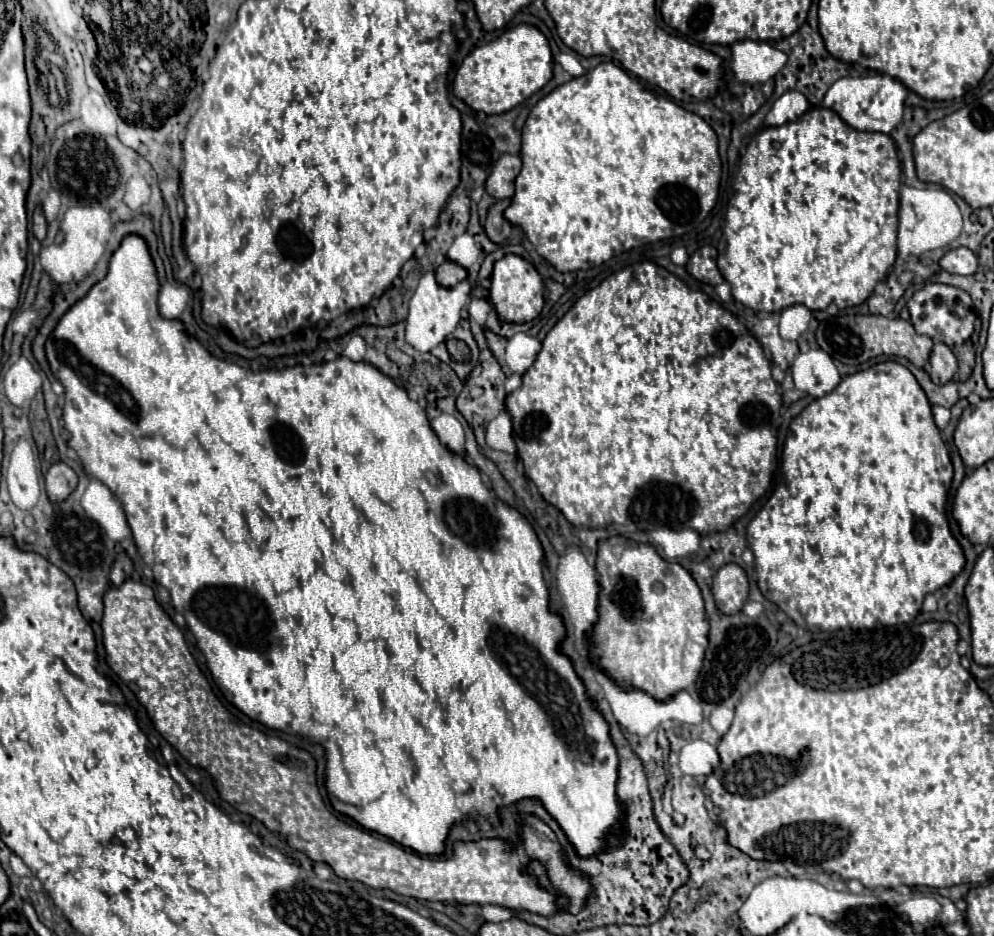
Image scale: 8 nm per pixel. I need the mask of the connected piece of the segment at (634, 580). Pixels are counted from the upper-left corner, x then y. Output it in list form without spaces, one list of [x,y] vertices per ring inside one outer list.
[[[627,538],[599,542],[599,622],[591,648],[597,664],[621,686],[641,688],[665,700],[697,680],[707,646],[707,620],[699,586],[691,574],[665,562],[653,546]]]

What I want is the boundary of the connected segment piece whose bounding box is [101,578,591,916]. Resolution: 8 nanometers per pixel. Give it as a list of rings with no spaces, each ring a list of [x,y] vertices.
[[[127,578],[121,586],[111,586],[105,596],[103,596],[105,612],[101,620],[101,630],[103,630],[103,646],[107,652],[107,666],[119,676],[123,684],[129,686],[129,690],[137,696],[139,704],[145,706],[147,716],[153,724],[153,728],[167,740],[171,742],[173,748],[195,768],[205,770],[219,792],[219,796],[229,802],[235,810],[245,812],[259,822],[263,822],[271,832],[281,834],[287,844],[303,854],[307,854],[315,862],[325,862],[333,868],[333,872],[339,878],[345,880],[357,880],[363,882],[371,888],[389,888],[401,896],[411,896],[419,900],[455,900],[461,904],[499,904],[505,908],[513,910],[529,910],[535,914],[551,916],[555,914],[555,896],[545,892],[543,888],[537,886],[537,882],[531,876],[521,876],[521,868],[527,864],[529,858],[539,858],[541,862],[547,864],[549,868],[549,878],[555,884],[555,888],[571,898],[569,912],[577,914],[591,892],[589,882],[581,880],[579,874],[571,868],[565,866],[561,848],[555,840],[555,834],[551,832],[549,826],[545,826],[541,820],[527,816],[525,826],[523,826],[523,836],[525,836],[525,846],[521,844],[515,852],[509,850],[509,846],[501,840],[479,840],[479,842],[457,842],[455,844],[455,854],[453,858],[429,858],[429,856],[419,856],[409,848],[401,848],[389,840],[383,840],[375,834],[365,832],[363,828],[345,824],[343,820],[335,818],[323,804],[317,784],[315,784],[315,760],[305,752],[289,742],[267,736],[259,730],[253,730],[245,724],[237,724],[233,716],[225,710],[225,706],[217,700],[213,694],[207,678],[201,674],[199,666],[195,664],[185,638],[181,630],[169,620],[165,610],[159,606],[155,600],[153,590],[143,584]]]

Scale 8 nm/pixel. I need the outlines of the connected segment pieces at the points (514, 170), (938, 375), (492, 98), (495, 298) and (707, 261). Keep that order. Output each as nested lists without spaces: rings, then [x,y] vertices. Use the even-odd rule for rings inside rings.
[[[503,154],[499,162],[491,168],[491,174],[487,176],[485,188],[487,194],[493,198],[511,198],[515,192],[515,176],[521,172],[521,158],[515,154]]]
[[[935,344],[929,358],[929,376],[935,384],[947,384],[957,372],[957,360],[949,346]]]
[[[519,24],[467,54],[453,80],[453,94],[477,112],[503,114],[543,88],[551,76],[553,58],[547,38],[535,26]]]
[[[505,254],[501,260],[495,262],[491,274],[491,290],[489,302],[493,304],[501,322],[507,324],[525,324],[535,320],[543,308],[543,278],[537,268],[515,254]]]
[[[713,246],[699,248],[689,258],[689,262],[685,264],[685,268],[687,268],[687,272],[693,278],[697,278],[701,282],[707,282],[711,286],[717,286],[717,284],[723,282],[723,276],[721,276],[721,272],[717,268],[717,248],[713,248]]]

